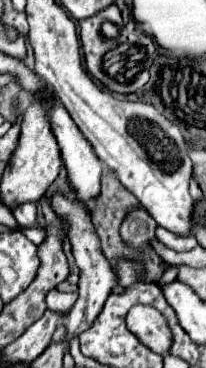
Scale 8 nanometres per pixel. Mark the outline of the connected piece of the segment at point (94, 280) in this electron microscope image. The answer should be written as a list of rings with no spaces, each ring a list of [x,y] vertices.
[[[54,195],[54,197],[44,197],[50,207],[54,209],[54,213],[68,223],[68,229],[66,229],[66,235],[68,235],[68,241],[72,245],[72,255],[76,259],[76,265],[80,267],[80,281],[78,281],[78,301],[76,305],[72,307],[70,315],[68,315],[68,321],[66,321],[66,329],[68,329],[68,339],[74,335],[80,335],[82,331],[86,331],[96,315],[100,313],[100,307],[104,307],[104,301],[108,299],[112,287],[116,285],[116,277],[114,277],[114,271],[108,263],[108,259],[104,257],[102,249],[100,249],[100,237],[96,235],[96,229],[94,229],[94,223],[90,219],[90,213],[88,209],[82,209],[80,203],[72,201],[72,199],[66,199],[62,195]]]

